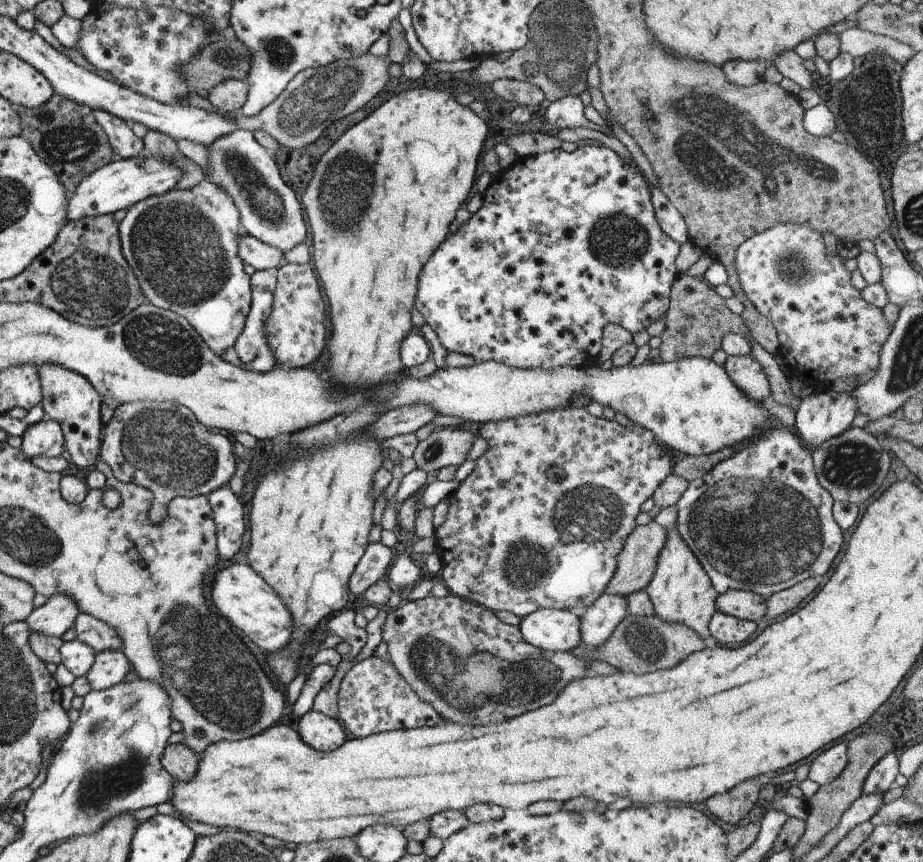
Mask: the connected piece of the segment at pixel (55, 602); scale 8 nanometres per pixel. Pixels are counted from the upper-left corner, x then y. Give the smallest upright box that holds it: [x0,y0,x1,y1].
[27,594,80,637]

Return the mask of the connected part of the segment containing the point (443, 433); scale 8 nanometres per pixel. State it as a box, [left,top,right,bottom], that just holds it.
[414,426,476,472]

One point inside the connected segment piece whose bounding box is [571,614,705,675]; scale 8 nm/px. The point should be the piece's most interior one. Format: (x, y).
(639, 645)

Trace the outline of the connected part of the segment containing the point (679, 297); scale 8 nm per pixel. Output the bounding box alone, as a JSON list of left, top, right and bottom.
[659,273,752,362]

